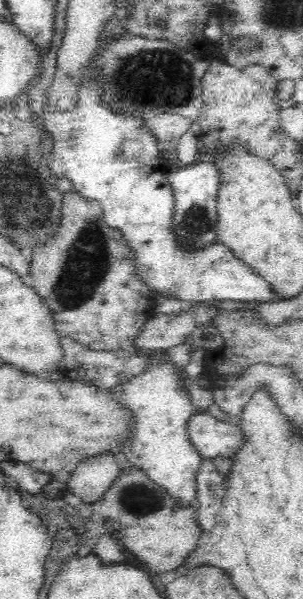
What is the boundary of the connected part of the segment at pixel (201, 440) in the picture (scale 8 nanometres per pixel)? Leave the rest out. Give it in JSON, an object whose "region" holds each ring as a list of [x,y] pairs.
{"region":[[[195,413],[189,419],[187,433],[201,457],[233,459],[245,447],[245,432],[235,421],[220,420],[210,413]]]}

